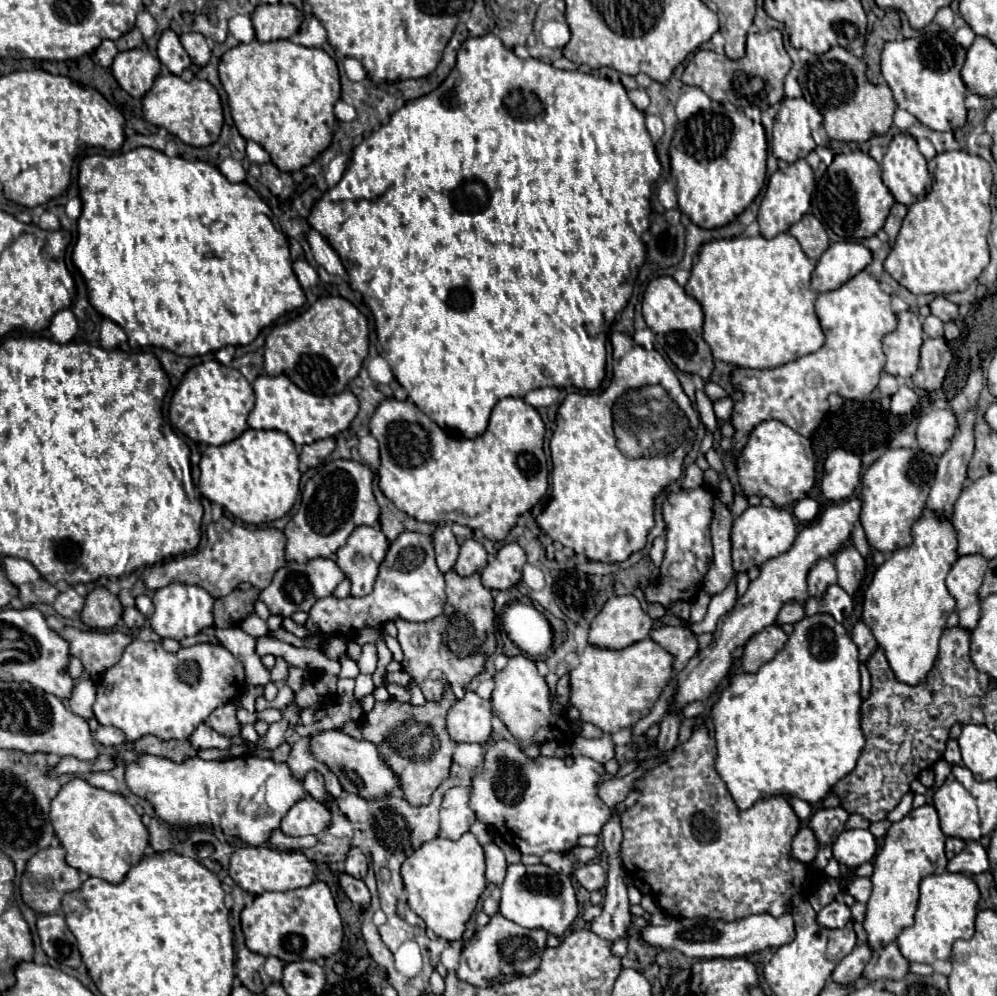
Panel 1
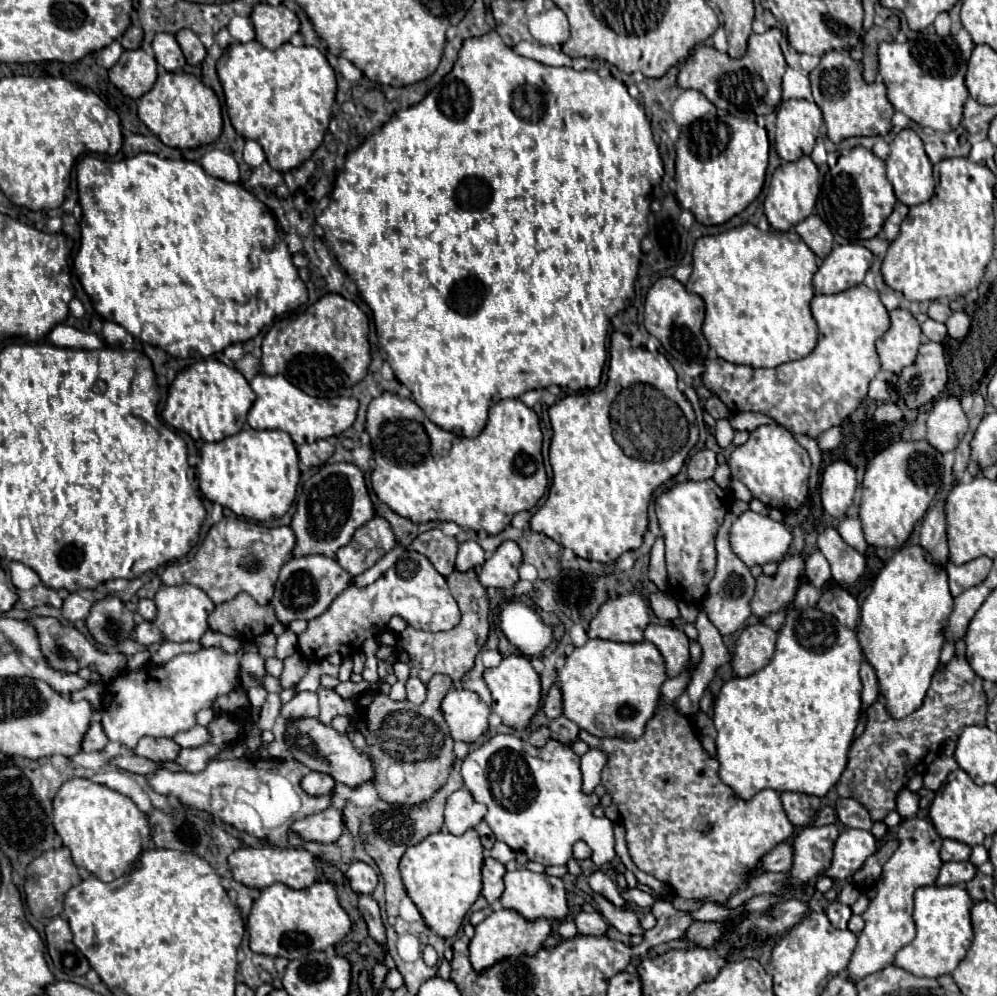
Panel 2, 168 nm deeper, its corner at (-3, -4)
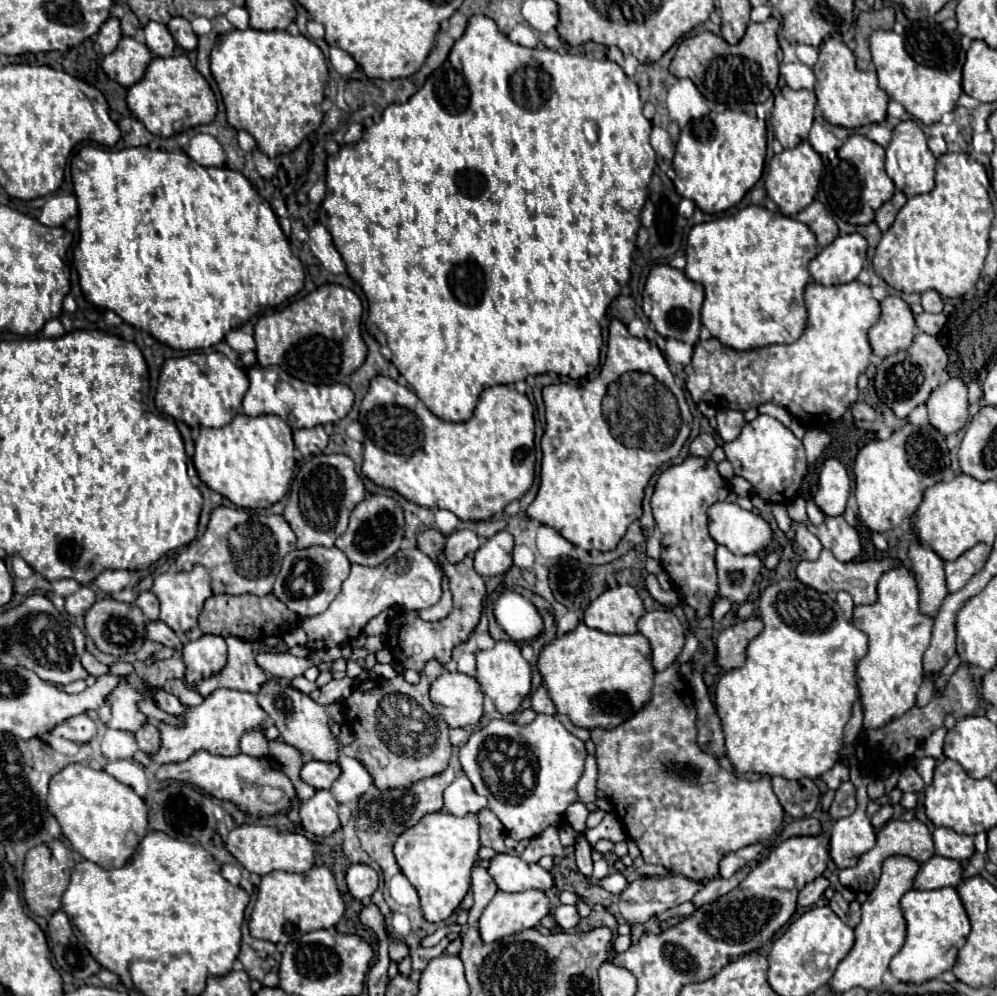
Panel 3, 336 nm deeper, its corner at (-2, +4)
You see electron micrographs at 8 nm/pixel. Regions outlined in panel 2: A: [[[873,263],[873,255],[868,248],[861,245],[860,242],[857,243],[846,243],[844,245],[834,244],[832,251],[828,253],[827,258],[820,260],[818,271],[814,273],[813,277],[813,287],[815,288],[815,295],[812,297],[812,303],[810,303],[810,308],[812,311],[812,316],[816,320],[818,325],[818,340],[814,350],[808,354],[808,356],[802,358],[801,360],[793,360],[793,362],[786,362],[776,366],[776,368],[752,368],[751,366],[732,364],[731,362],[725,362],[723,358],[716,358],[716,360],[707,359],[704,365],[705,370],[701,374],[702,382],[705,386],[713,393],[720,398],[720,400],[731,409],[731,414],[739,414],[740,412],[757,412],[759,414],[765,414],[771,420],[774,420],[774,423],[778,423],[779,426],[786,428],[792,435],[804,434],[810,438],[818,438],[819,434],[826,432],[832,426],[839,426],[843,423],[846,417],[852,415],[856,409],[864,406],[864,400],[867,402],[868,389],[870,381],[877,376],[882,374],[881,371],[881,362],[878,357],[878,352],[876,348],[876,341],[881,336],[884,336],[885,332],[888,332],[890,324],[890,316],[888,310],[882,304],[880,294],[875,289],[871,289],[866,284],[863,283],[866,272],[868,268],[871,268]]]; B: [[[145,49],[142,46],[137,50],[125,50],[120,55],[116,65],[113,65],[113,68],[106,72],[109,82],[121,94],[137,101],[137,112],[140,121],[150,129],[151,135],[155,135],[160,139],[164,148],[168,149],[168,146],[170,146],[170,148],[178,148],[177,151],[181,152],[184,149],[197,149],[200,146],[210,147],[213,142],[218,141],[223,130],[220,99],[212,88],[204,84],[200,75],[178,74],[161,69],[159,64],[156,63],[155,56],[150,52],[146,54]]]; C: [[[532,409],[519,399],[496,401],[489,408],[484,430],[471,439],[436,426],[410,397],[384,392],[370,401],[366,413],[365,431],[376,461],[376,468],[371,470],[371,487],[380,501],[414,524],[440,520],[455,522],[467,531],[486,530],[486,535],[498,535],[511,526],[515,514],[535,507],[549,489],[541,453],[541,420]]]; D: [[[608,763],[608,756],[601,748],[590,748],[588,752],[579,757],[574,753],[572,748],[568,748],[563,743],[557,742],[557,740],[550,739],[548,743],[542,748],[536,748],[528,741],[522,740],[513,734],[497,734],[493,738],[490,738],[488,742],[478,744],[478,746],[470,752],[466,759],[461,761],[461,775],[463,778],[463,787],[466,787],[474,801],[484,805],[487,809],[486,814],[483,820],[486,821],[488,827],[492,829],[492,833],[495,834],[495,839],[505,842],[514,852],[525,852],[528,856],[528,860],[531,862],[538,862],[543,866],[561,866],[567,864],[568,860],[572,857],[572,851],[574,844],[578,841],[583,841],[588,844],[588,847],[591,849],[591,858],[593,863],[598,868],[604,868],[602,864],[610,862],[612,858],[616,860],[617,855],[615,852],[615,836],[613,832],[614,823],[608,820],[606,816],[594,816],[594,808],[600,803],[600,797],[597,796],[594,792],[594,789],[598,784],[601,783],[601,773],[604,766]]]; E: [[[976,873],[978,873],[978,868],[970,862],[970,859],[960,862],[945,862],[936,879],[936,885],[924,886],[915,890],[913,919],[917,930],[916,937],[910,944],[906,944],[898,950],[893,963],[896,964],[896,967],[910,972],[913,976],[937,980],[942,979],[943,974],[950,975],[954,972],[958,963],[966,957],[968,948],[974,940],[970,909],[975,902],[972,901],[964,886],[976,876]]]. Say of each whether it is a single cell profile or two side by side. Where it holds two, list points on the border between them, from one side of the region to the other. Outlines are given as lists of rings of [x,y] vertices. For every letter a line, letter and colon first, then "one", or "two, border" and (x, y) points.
A: two, border (862, 283), (835, 293), (815, 293)
B: two, border (160, 68), (151, 87), (136, 100)
C: one
D: two, border (581, 757), (581, 788), (586, 793), (592, 793)
E: two, border (936, 885), (961, 884), (963, 886)

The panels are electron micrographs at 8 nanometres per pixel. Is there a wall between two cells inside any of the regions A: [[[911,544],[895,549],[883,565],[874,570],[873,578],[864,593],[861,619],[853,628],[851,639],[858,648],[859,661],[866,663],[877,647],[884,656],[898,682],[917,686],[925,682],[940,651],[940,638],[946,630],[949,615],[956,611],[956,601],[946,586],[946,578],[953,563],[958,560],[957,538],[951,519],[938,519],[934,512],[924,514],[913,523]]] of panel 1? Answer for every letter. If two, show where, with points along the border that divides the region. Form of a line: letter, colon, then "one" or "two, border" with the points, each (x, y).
A: two, border (860, 621), (872, 633), (878, 646)

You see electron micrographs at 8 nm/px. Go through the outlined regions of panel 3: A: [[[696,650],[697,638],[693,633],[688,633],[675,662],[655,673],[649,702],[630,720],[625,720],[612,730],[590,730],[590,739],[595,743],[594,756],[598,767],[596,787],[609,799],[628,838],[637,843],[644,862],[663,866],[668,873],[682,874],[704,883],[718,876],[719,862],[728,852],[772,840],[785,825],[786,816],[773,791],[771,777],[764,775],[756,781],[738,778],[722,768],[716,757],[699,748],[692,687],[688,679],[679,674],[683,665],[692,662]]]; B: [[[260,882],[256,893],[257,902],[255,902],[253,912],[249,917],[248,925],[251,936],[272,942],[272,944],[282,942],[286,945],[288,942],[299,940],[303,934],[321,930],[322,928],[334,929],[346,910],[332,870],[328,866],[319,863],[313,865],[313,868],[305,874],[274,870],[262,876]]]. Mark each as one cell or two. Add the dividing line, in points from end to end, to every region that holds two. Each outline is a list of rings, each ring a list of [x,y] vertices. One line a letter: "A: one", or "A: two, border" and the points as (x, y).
A: one
B: one

